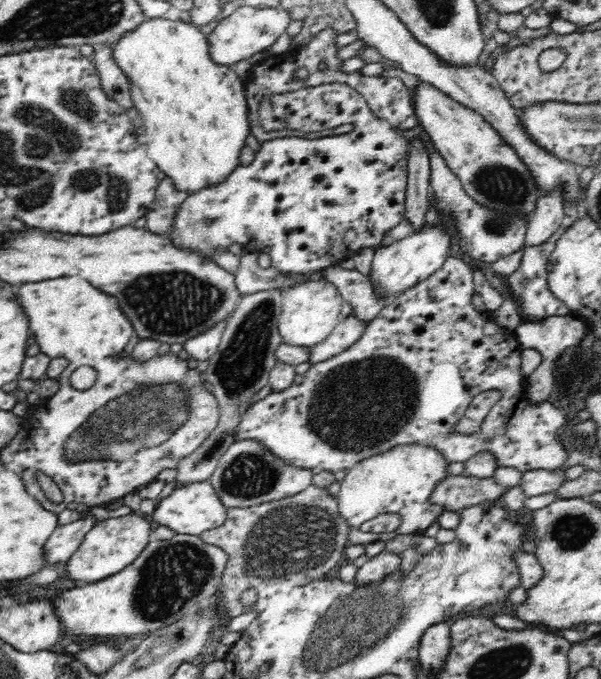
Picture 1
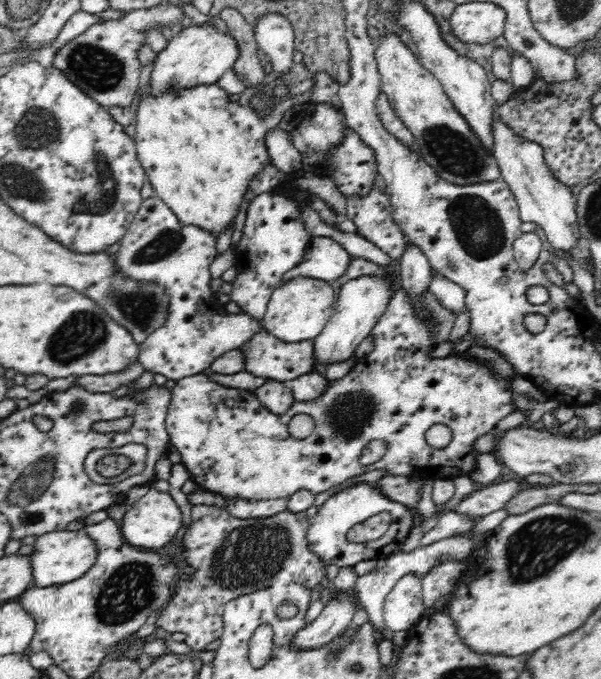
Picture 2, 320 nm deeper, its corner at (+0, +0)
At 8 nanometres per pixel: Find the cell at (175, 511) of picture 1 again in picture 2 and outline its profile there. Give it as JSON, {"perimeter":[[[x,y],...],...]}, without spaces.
{"perimeter":[[[150,486],[147,494],[144,494],[134,503],[127,505],[122,517],[122,524],[120,524],[120,531],[122,531],[124,539],[133,547],[155,551],[174,538],[174,534],[178,532],[178,528],[182,523],[180,508],[178,508],[174,499],[170,497],[170,493],[159,492]]]}

